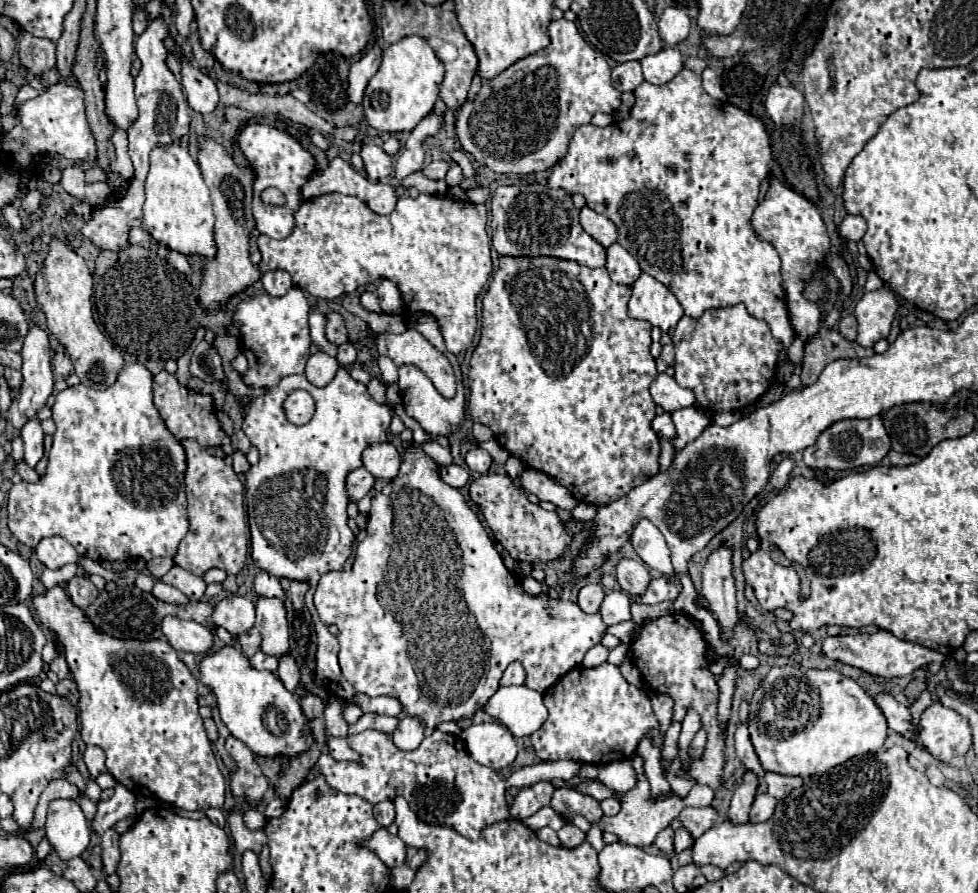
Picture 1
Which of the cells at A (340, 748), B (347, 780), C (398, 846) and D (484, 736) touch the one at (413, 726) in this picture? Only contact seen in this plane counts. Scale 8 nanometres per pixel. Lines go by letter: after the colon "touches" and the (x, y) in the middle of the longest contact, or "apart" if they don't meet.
A: apart
B: touches (406, 750)
C: apart
D: apart

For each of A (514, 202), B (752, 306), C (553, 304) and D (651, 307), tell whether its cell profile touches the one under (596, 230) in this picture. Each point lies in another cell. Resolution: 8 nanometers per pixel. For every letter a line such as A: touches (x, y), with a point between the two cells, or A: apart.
A: touches (588, 233)
B: touches (606, 218)
C: apart
D: apart

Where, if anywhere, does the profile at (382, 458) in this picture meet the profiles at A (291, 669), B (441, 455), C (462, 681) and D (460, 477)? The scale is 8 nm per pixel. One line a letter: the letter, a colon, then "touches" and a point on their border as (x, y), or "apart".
A: apart
B: apart
C: touches (401, 465)
D: apart

